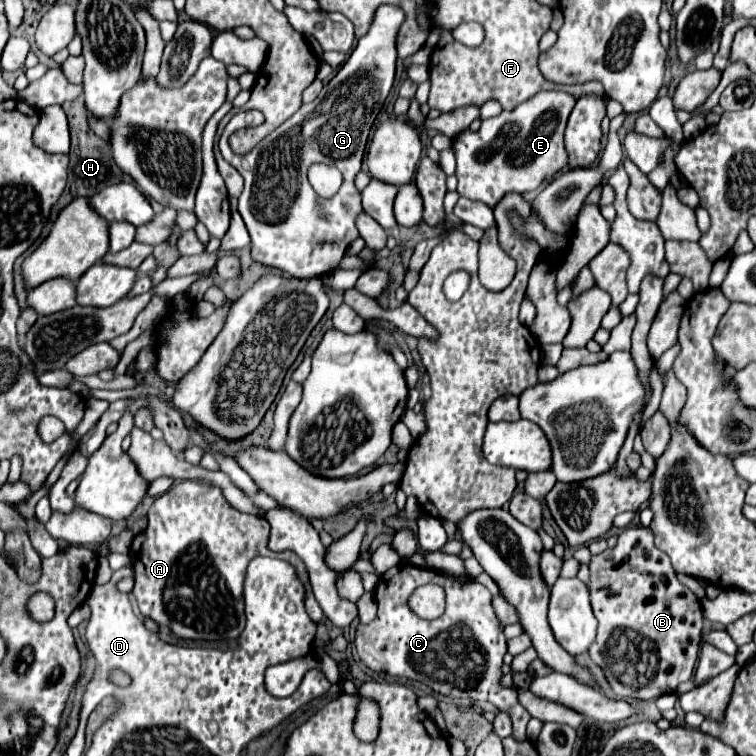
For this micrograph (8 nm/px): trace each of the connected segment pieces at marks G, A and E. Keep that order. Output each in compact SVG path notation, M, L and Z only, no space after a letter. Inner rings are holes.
M380 5L374 13L372 25L366 35L358 39L358 45L342 65L342 69L324 85L318 99L312 103L304 103L290 119L286 119L280 127L276 127L270 135L266 135L248 155L236 155L230 145L228 137L242 129L242 127L256 127L264 123L264 115L256 109L252 111L238 111L230 123L226 125L222 137L220 137L220 151L228 163L232 163L238 173L244 177L244 193L238 199L238 211L248 227L248 233L252 237L252 257L254 261L276 267L292 277L312 279L318 275L326 275L332 269L336 269L338 261L344 257L346 249L354 239L360 237L356 227L356 217L364 211L362 209L362 197L360 191L354 185L354 177L362 169L364 151L368 145L370 129L392 89L394 73L396 73L396 33L398 27L404 21L404 11L396 5ZM312 163L328 163L342 171L344 183L340 191L334 197L320 197L312 185L308 183L306 171Z
M182 481L168 489L162 497L154 501L148 511L148 527L138 533L132 541L132 569L134 569L134 595L138 597L138 607L144 617L154 619L158 625L168 625L178 637L184 639L238 639L244 631L246 615L244 615L244 599L242 587L246 577L246 567L250 559L256 555L280 557L290 561L306 587L306 611L314 623L322 619L322 609L314 599L306 565L294 553L274 553L268 549L270 523L264 517L246 515L236 511L222 495L216 485L206 485L200 481Z
M542 91L512 111L482 121L480 131L462 131L452 147L458 159L458 193L496 207L506 193L530 193L568 167L564 129L576 99L564 91Z

